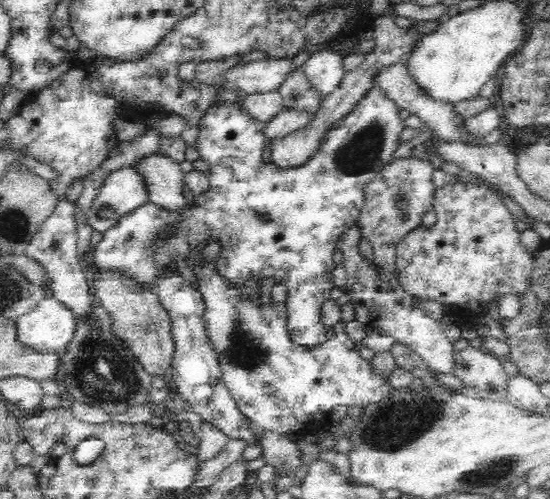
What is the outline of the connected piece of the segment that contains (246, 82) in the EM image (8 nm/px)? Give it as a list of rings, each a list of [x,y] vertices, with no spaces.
[[[262,59],[236,66],[227,73],[224,86],[229,91],[241,90],[247,94],[254,94],[255,91],[279,91],[280,86],[301,68],[303,70],[303,66],[300,67],[292,59]]]

